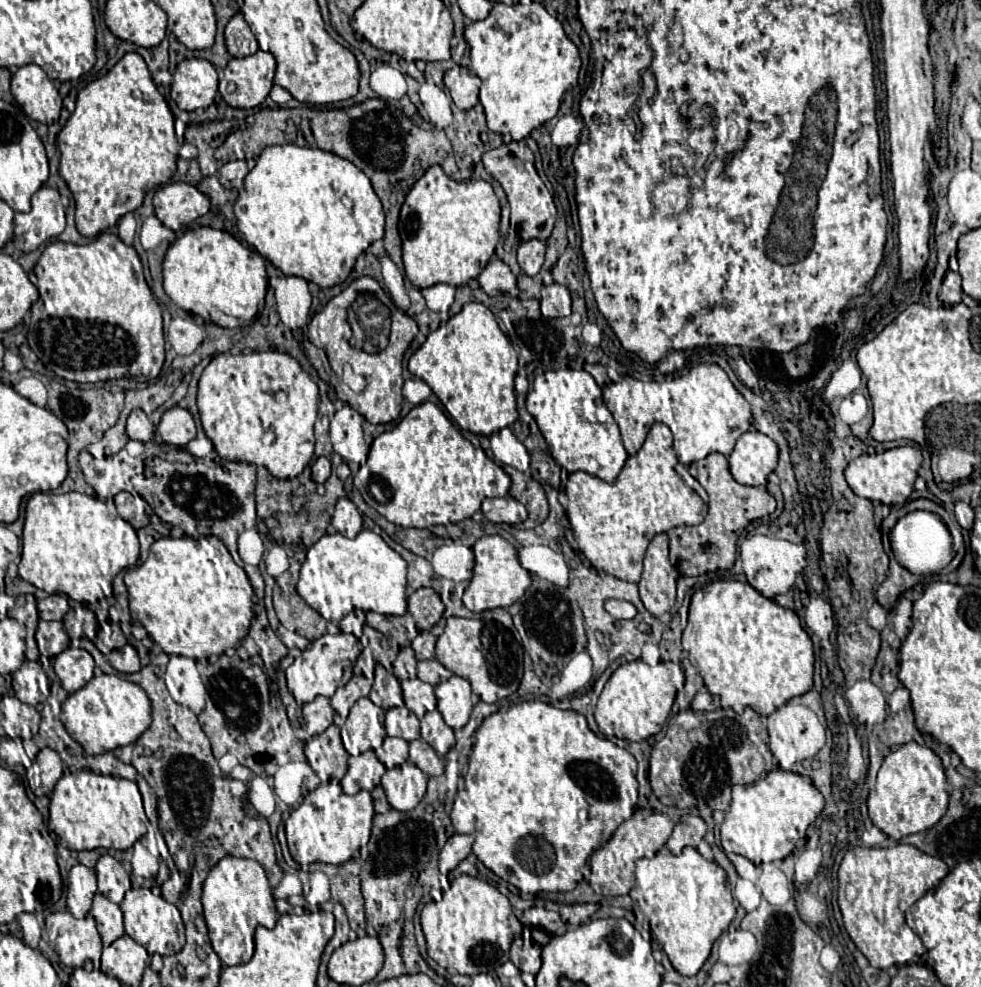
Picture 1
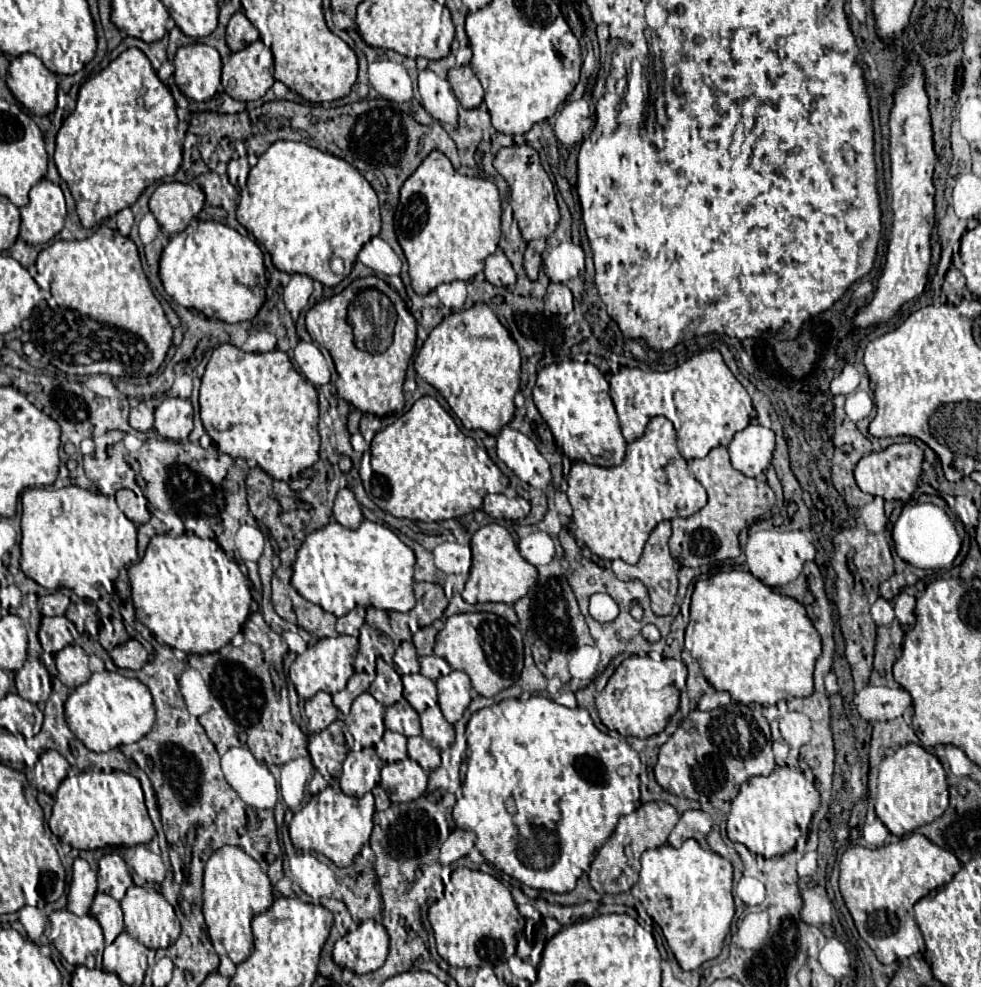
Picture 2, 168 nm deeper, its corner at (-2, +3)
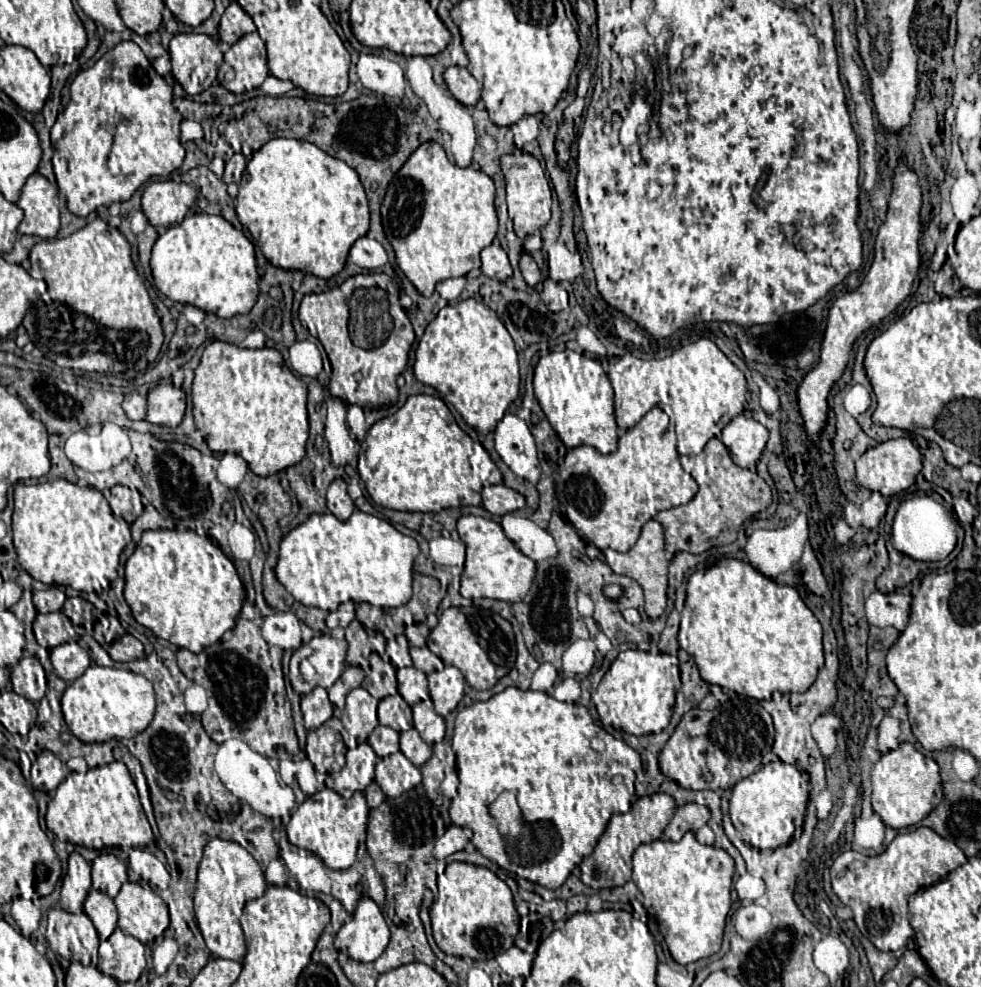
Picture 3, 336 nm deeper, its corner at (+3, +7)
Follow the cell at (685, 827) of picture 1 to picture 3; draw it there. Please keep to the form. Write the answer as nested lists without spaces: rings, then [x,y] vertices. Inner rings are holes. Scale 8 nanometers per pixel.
[[[688,803],[684,807],[676,809],[676,815],[672,817],[672,821],[668,823],[664,835],[670,841],[680,841],[684,833],[688,831],[698,831],[702,825],[706,825],[710,819],[710,811],[706,805],[698,805],[698,803]]]

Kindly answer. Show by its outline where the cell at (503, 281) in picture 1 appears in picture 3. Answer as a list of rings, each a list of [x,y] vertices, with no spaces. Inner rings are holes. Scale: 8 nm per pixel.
[[[498,241],[482,251],[482,273],[498,281],[508,281],[512,277],[512,267],[508,263],[506,251],[500,247]]]

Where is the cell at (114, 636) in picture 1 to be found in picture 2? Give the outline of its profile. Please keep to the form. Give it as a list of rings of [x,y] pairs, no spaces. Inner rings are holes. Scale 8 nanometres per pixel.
[[[112,618],[108,624],[103,624],[99,628],[98,642],[102,647],[110,652],[117,645],[125,643],[130,639],[125,626],[122,624],[121,620]]]

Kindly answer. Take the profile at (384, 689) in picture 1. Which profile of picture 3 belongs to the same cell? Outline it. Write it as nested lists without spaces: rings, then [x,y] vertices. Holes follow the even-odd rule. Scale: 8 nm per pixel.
[[[375,652],[369,656],[369,663],[371,672],[362,681],[362,687],[376,699],[384,699],[388,695],[396,694],[398,692],[396,668],[389,662],[383,661]]]

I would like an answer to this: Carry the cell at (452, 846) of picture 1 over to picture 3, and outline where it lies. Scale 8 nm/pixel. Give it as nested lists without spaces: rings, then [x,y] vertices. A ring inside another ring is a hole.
[[[450,825],[446,829],[446,833],[436,841],[434,857],[436,859],[446,859],[448,855],[452,855],[456,851],[462,851],[464,845],[470,841],[470,837],[472,837],[472,831],[470,829],[458,827],[458,825]]]

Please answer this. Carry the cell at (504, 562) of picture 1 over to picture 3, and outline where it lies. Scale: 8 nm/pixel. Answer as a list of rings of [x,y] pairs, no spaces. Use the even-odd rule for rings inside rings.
[[[464,515],[458,519],[458,533],[460,539],[466,543],[466,567],[462,573],[462,587],[460,593],[466,599],[500,599],[506,603],[522,601],[526,591],[532,585],[536,563],[528,559],[502,531],[500,523],[476,515]]]

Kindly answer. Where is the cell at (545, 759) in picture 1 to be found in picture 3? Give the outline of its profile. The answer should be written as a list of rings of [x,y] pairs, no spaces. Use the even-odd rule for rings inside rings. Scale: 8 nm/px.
[[[516,687],[504,689],[488,701],[464,707],[456,717],[452,749],[460,779],[458,795],[449,808],[452,823],[472,829],[472,843],[484,857],[546,889],[562,887],[572,869],[594,851],[610,817],[614,813],[630,811],[635,795],[635,772],[642,767],[640,755],[624,741],[614,739],[598,727],[584,705],[562,703],[548,693],[522,691]],[[598,741],[602,743],[602,749],[596,749]],[[502,791],[512,791],[518,797],[522,815],[530,823],[524,825],[524,831],[518,837],[502,837],[496,817],[490,815],[490,805]]]

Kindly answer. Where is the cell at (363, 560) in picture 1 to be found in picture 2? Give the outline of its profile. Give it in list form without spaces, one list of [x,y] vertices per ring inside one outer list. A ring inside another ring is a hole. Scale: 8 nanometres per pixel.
[[[363,519],[359,529],[351,531],[337,521],[329,521],[325,527],[309,533],[299,547],[291,565],[291,585],[301,597],[335,617],[343,617],[357,605],[373,605],[385,611],[409,611],[415,607],[413,565],[413,549],[389,527]]]

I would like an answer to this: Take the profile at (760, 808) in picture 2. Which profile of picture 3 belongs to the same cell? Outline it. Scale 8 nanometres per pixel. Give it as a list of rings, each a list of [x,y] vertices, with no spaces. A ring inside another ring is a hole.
[[[779,758],[734,785],[728,815],[744,843],[756,849],[776,849],[790,841],[797,823],[803,823],[811,789],[808,769],[800,771]]]

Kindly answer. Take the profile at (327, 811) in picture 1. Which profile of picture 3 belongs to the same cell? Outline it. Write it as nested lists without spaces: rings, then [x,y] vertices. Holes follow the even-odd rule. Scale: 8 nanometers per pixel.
[[[322,789],[306,797],[306,801],[292,813],[286,833],[292,845],[316,853],[330,869],[348,869],[354,863],[360,845],[365,846],[367,823],[368,805],[362,791],[344,799],[334,789]]]

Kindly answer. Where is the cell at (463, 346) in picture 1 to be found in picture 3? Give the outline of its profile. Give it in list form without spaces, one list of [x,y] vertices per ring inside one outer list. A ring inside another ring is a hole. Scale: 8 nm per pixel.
[[[476,299],[446,305],[436,319],[428,323],[416,349],[414,375],[418,381],[434,387],[446,405],[452,405],[462,419],[482,435],[494,431],[520,391],[514,341],[498,315]]]

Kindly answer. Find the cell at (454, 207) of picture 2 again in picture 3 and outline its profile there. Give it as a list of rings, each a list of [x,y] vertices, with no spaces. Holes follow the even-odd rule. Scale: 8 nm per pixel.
[[[436,141],[422,143],[410,155],[404,167],[394,175],[386,191],[386,197],[382,201],[382,225],[390,245],[394,247],[398,267],[424,297],[430,297],[438,281],[462,277],[468,271],[480,267],[480,251],[494,241],[498,231],[498,217],[494,209],[494,183],[478,169],[460,169],[450,163],[444,149]]]

